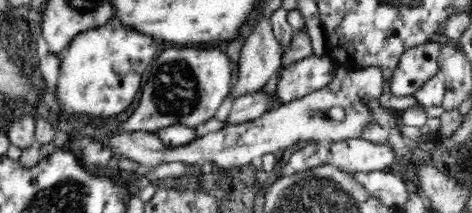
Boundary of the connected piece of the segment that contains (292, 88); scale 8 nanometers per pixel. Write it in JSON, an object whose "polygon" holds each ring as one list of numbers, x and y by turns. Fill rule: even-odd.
{"polygon":[[328,55,308,56,287,66,280,66,276,75,275,95,284,104,326,87,333,81,335,63]]}

